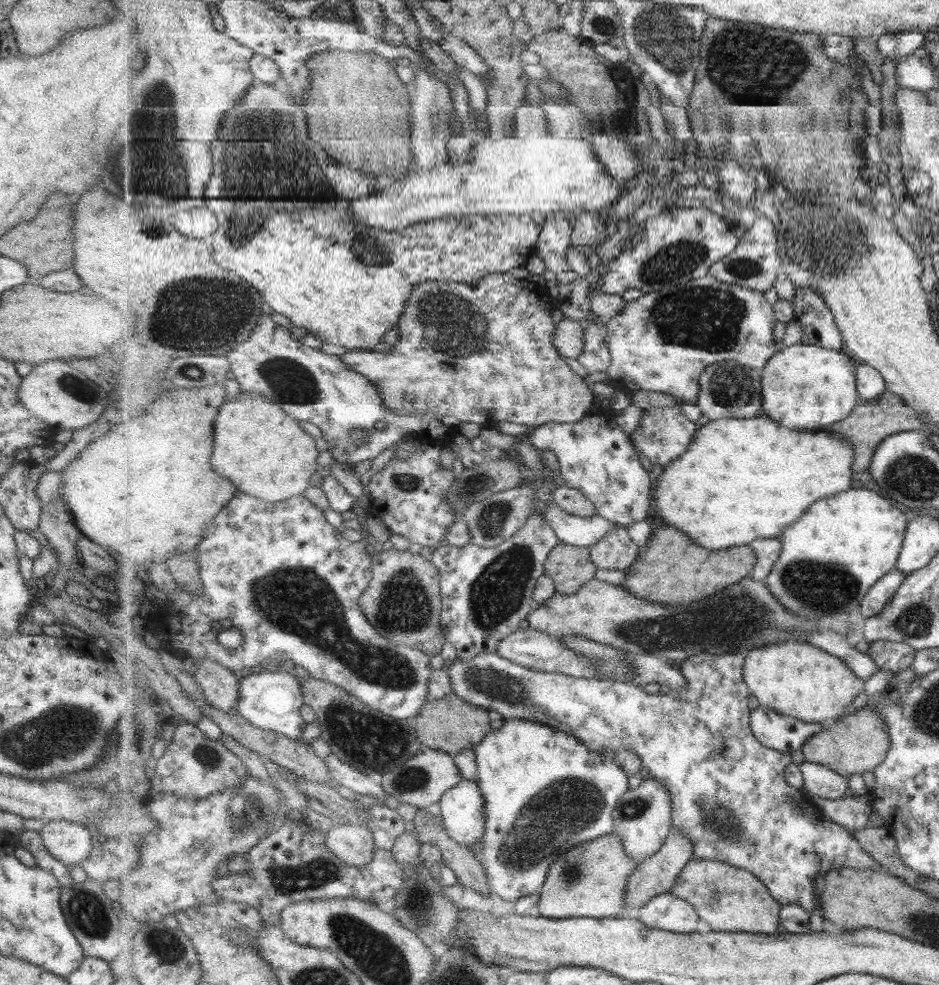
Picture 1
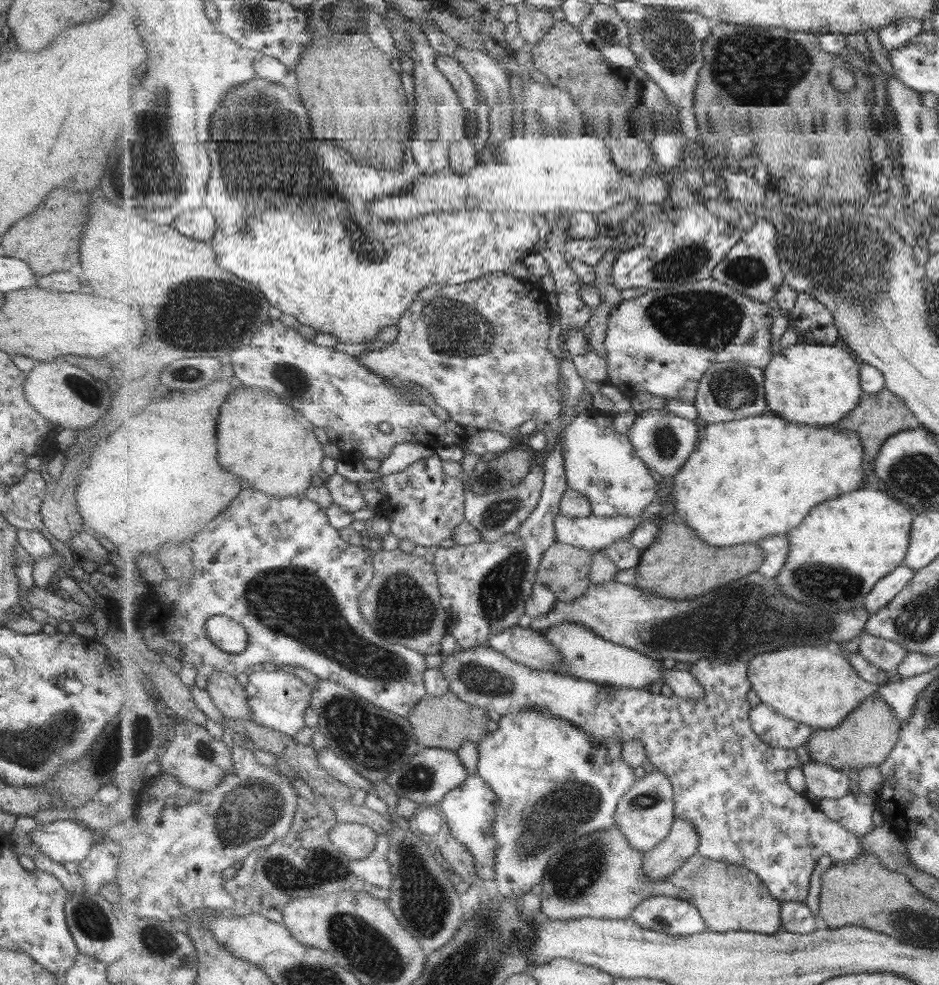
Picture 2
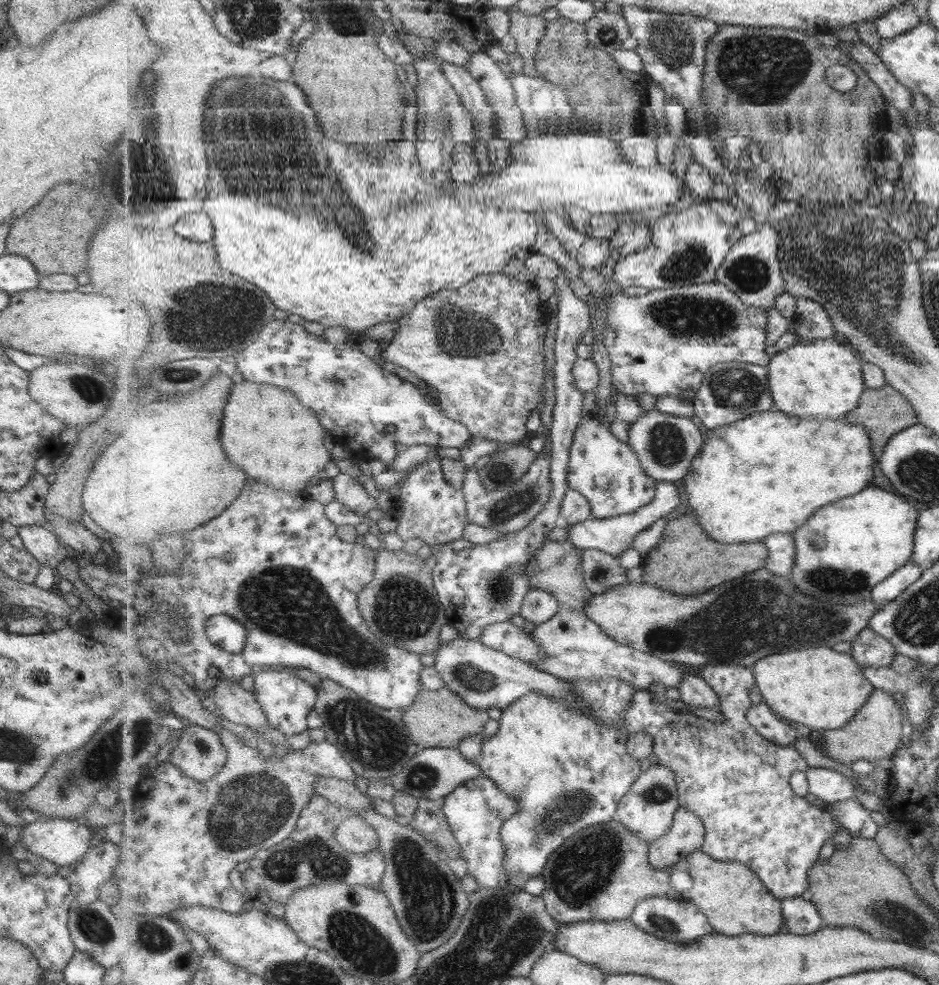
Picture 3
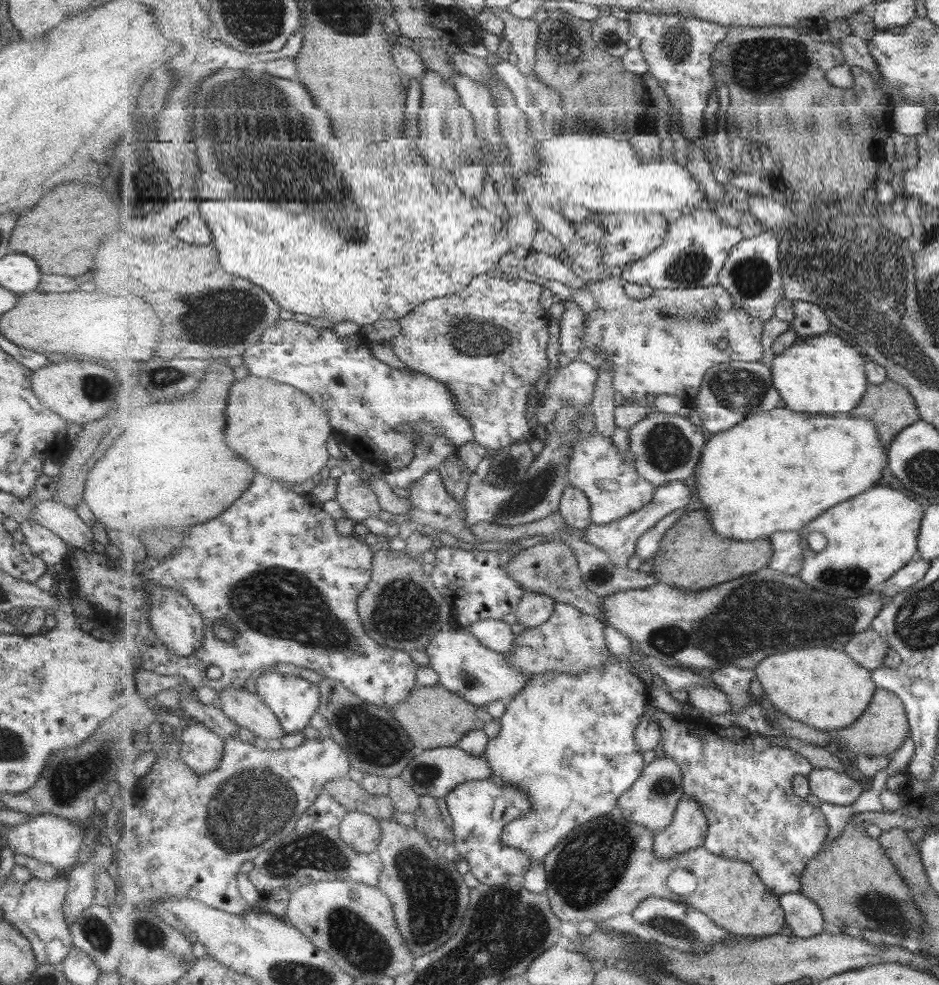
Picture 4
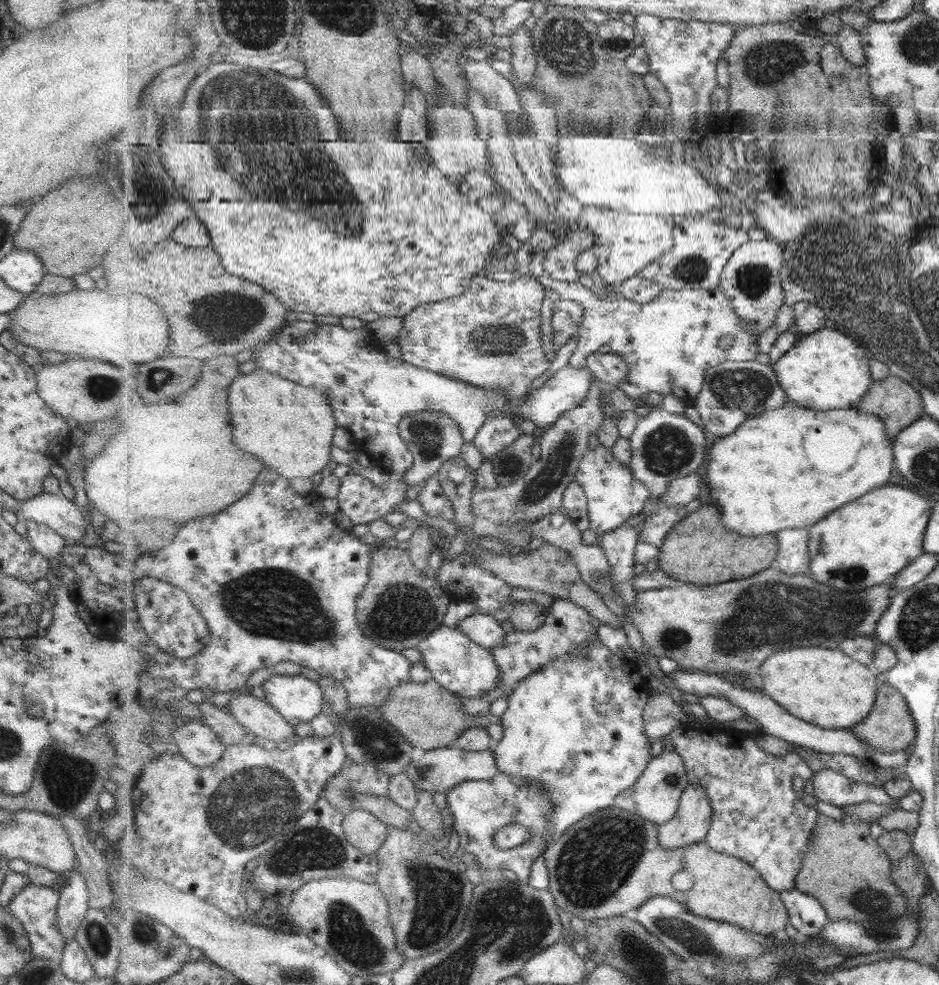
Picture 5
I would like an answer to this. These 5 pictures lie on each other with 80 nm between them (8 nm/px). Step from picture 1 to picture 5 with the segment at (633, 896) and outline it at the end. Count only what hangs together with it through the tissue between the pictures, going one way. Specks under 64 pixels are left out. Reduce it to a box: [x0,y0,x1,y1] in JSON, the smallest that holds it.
[660,784,713,850]

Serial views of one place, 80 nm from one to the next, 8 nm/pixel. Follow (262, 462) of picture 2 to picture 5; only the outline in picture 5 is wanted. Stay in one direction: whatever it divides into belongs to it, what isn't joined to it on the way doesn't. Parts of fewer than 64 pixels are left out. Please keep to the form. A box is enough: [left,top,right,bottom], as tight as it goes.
[229,370,337,478]

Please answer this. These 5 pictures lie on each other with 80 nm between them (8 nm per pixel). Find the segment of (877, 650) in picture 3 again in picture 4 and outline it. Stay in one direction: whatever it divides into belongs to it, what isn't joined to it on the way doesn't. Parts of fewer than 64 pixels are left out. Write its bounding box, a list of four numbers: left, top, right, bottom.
[844,627,890,672]

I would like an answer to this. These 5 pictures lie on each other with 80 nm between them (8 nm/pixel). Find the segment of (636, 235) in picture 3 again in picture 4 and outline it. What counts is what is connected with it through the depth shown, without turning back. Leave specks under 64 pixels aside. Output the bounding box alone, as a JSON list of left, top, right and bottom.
[598,214,669,278]

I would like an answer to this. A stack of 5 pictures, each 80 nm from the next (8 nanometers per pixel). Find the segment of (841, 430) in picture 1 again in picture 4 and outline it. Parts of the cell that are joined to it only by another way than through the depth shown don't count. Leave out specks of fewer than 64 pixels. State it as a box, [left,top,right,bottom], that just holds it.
[851,378,920,446]

